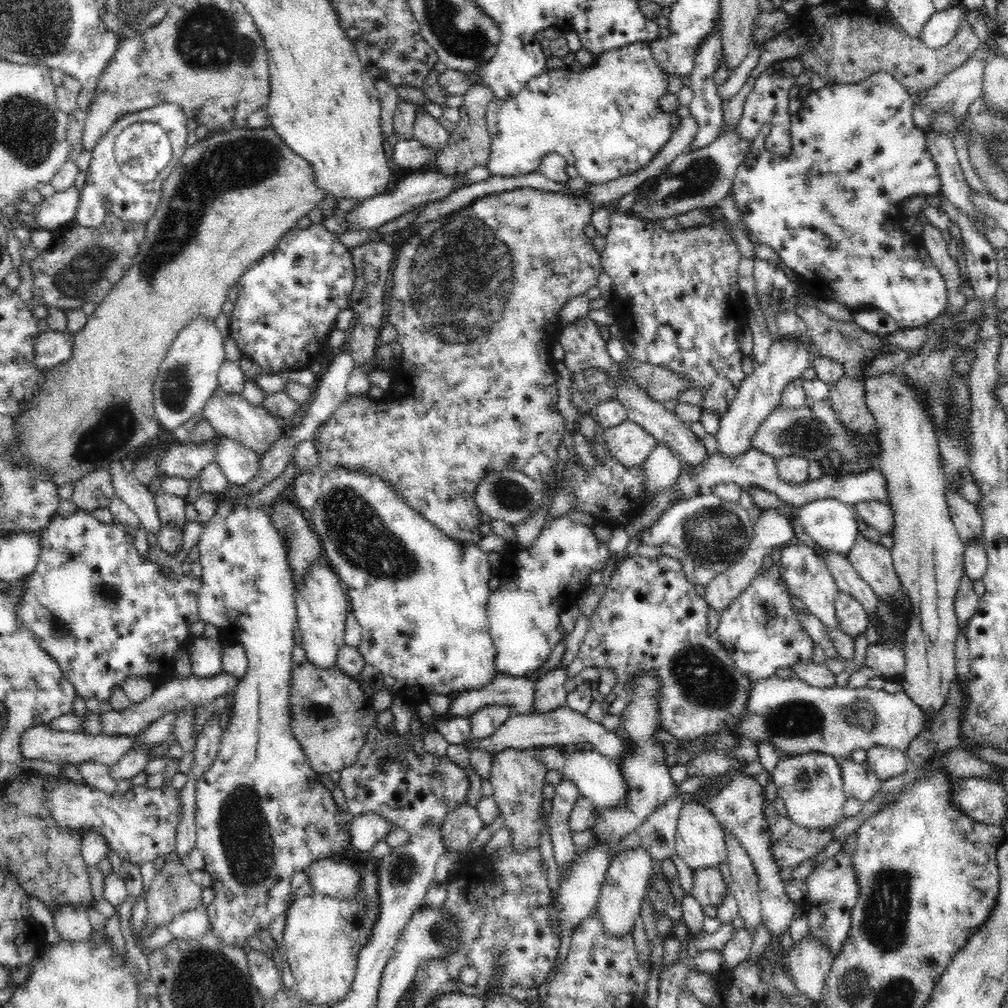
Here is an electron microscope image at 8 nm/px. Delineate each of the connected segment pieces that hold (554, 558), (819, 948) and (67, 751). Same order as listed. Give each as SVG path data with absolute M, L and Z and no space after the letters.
M567 514L560 518L547 517L545 521L542 531L529 547L523 547L514 541L509 542L501 552L502 566L493 573L501 580L501 584L491 591L486 604L487 627L496 647L496 671L514 678L530 676L544 666L552 648L565 634L561 627L560 613L565 606L576 603L588 586L588 575L592 571L604 570L608 558L612 556L607 542L596 538L593 527L573 522Z
M810 930L808 933L804 940L794 944L792 951L787 953L790 979L798 992L818 1002L833 966L834 955L830 955L830 950L822 941L812 937Z
M38 725L26 730L20 737L20 750L22 756L28 760L46 760L52 763L78 764L94 761L106 764L109 767L135 743L135 736L112 736L106 734L88 735L83 732L59 732L52 730L48 725Z

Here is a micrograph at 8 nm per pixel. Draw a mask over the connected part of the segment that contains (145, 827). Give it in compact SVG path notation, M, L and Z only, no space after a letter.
M58 781L48 789L44 795L44 806L49 810L49 816L61 830L77 836L86 836L88 830L96 830L104 836L107 844L107 852L114 852L121 862L129 862L134 866L142 866L146 862L156 860L158 856L168 855L176 846L176 830L180 824L182 814L182 799L180 789L173 788L171 783L165 781L160 788L149 788L148 785L132 785L125 794L114 792L106 794L97 787L91 788L86 782Z

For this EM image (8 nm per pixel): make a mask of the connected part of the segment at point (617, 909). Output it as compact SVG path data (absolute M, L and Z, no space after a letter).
M643 848L624 850L616 858L612 858L606 871L604 884L600 887L593 912L597 914L604 932L614 939L622 939L633 932L634 922L639 917L640 906L647 892L648 881L651 880L653 858Z

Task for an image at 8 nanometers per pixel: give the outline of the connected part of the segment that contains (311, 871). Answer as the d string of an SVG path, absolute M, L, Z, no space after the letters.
M331 859L311 862L304 867L312 892L332 898L352 898L361 887L360 867L354 862L338 863Z

